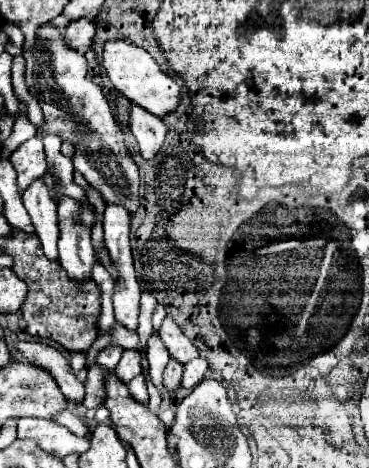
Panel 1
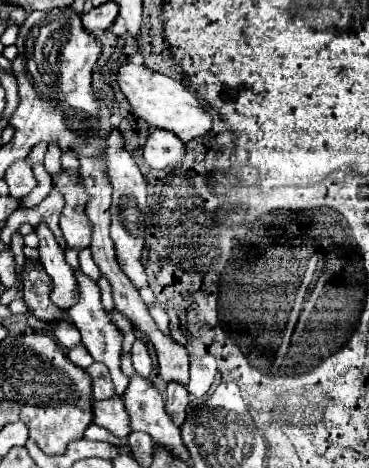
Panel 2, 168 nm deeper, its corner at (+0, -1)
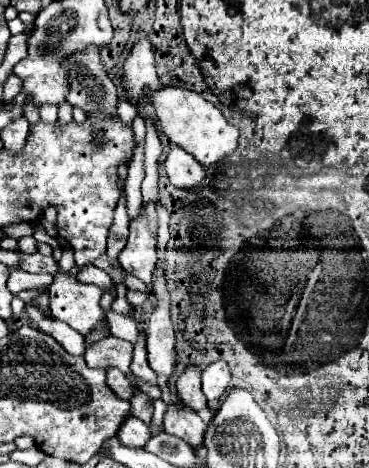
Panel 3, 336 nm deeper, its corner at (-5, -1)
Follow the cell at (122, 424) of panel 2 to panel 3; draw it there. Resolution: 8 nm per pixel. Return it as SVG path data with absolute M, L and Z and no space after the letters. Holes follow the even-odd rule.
M127 416L119 426L117 438L119 438L121 444L127 444L131 448L143 448L143 444L151 438L149 436L149 426L143 424L135 416Z

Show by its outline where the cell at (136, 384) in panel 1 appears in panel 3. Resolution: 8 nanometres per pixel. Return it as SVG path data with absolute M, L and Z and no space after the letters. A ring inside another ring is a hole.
M107 312L109 316L109 322L111 322L111 334L113 336L119 336L131 344L137 344L135 340L139 340L139 328L137 328L137 322L135 318L127 318L127 316L121 316L121 314L115 314L115 312Z

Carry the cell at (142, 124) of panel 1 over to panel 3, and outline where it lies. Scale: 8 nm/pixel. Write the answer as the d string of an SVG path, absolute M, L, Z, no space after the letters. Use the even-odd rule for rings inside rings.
M173 144L169 154L167 154L165 170L167 170L171 184L175 184L177 188L199 186L203 182L203 176L205 176L203 166L177 144Z

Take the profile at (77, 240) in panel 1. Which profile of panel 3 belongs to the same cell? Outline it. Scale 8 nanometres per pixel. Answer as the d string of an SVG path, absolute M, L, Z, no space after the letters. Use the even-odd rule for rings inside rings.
M127 372L125 376L127 376L129 384L133 386L133 398L129 400L131 414L137 416L139 420L143 420L145 424L149 424L151 416L153 416L153 400L145 392L141 392L141 388L137 386L137 380L135 380L135 376L131 372Z

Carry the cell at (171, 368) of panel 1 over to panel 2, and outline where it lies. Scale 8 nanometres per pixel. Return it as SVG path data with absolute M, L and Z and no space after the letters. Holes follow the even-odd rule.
M168 382L168 388L166 388L166 412L170 416L176 416L178 418L178 424L184 422L186 418L186 408L188 408L190 400L188 400L188 392L182 384L178 382Z

